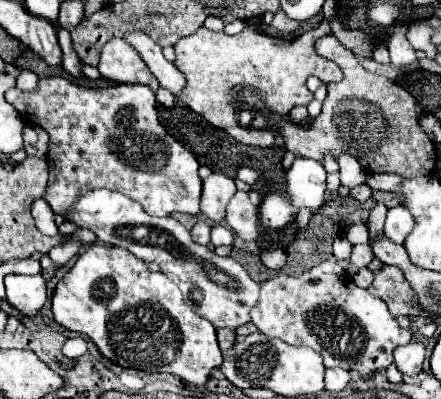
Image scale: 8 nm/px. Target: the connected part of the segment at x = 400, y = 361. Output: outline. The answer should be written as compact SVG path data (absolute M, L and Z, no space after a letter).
M412 341L404 347L398 347L394 351L394 365L402 375L418 375L422 371L424 361L424 345L418 341Z

